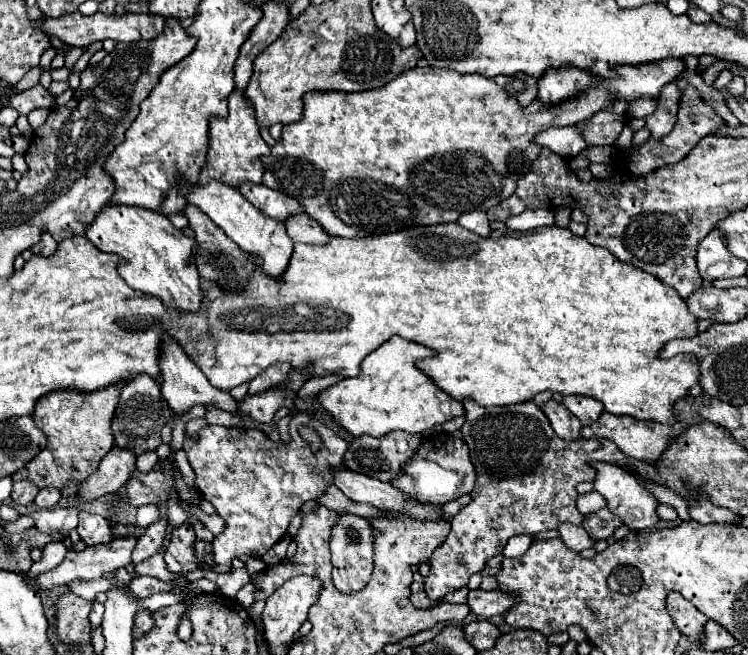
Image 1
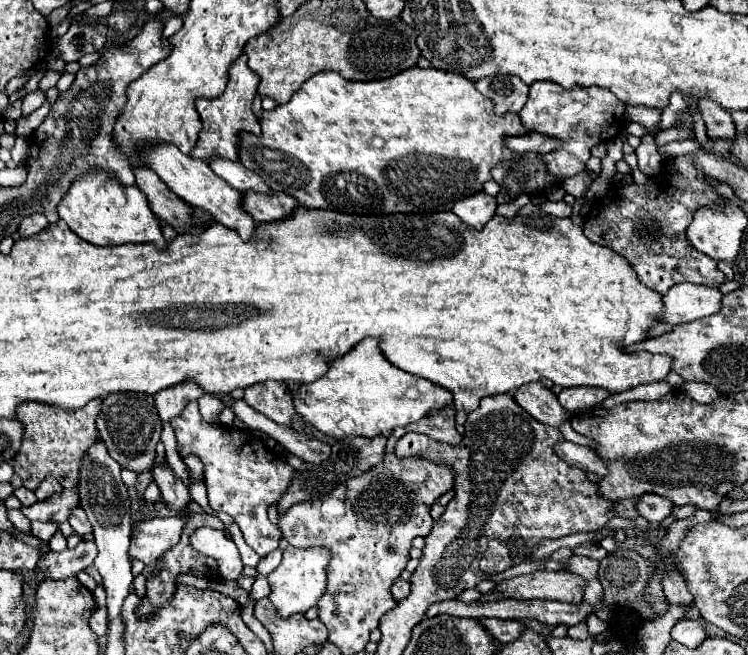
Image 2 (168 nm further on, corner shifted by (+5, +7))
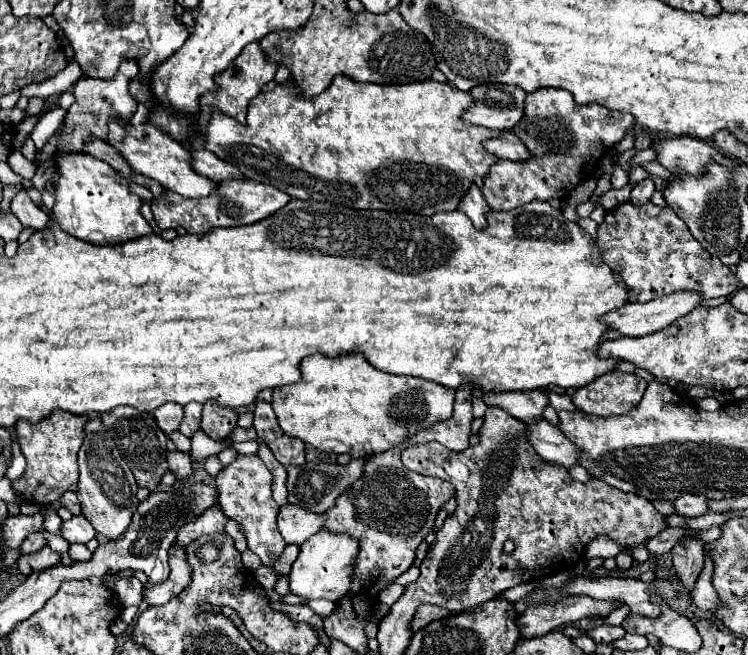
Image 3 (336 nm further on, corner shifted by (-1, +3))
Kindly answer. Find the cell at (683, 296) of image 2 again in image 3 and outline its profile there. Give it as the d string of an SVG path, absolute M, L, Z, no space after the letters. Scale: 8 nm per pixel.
M680 291L668 297L658 297L648 303L628 303L604 315L604 321L622 335L642 337L672 325L700 305L700 293Z

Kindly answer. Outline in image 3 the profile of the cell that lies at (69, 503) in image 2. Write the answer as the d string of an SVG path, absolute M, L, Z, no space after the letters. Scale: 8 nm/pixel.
M42 513L14 515L14 517L10 515L8 521L4 521L4 543L8 547L16 549L34 531L44 531L44 517L42 517Z

